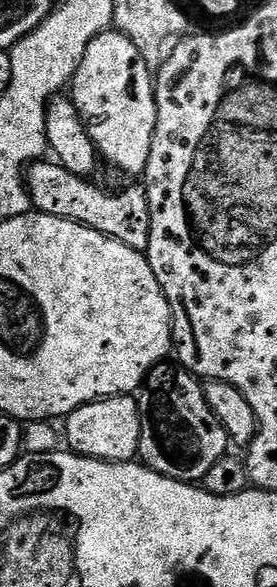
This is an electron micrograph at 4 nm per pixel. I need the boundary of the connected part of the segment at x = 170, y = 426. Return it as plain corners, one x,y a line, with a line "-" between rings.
164,361
158,363
156,367
152,367
146,379
143,381
143,386
139,388
137,394
134,396
135,404
139,410
139,454
138,458
141,460
144,467
148,467
151,471
157,472
159,475
164,475
166,479
175,479
179,483
190,483
192,485
198,484
205,477
205,473
209,473
209,469
213,469
213,465
217,465
219,459
224,458
228,454
229,436
224,431
218,421
213,421
212,416
205,410
205,391
204,388
197,382
196,376
189,371
184,371
182,366
174,365
170,367
170,362

